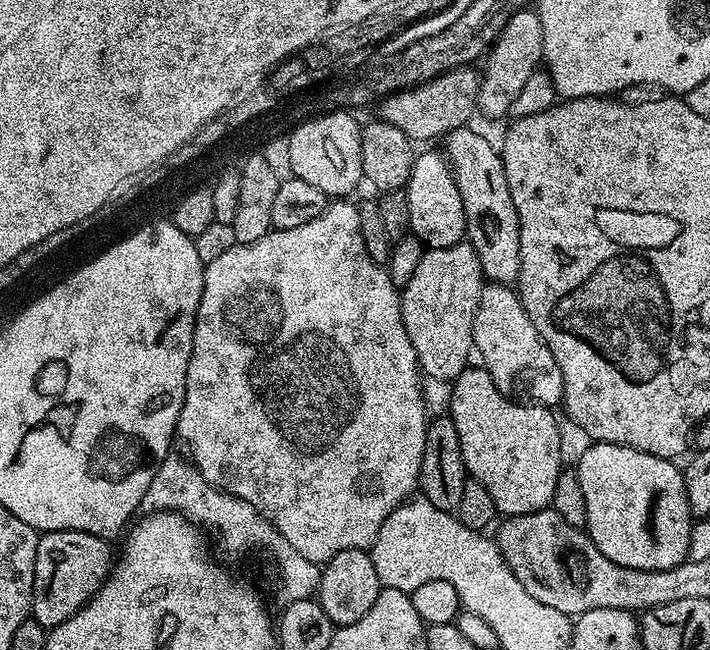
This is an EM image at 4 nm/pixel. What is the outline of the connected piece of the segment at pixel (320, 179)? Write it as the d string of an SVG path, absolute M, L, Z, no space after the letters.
M351 111L327 112L314 115L291 129L287 137L291 175L318 186L329 198L348 198L352 191L364 180L362 170L362 131L361 121L356 121Z

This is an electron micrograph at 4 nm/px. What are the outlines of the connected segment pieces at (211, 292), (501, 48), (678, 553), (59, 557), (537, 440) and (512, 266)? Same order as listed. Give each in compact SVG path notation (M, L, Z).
M352 202L329 203L324 212L318 214L318 218L306 222L306 226L278 228L267 232L262 238L258 238L258 242L250 242L249 244L236 243L232 249L226 251L226 254L219 256L214 262L206 265L204 270L204 289L202 290L202 298L200 299L198 314L194 322L194 338L192 339L192 349L190 350L190 362L186 370L186 398L176 423L176 436L179 443L181 440L188 447L188 452L186 451L187 459L196 465L197 470L220 491L229 492L232 496L242 498L242 502L250 502L250 506L254 506L264 519L271 522L278 530L278 534L282 534L282 538L286 538L286 542L290 542L290 546L294 546L294 550L298 550L298 554L302 554L302 558L310 558L310 562L314 562L318 566L327 564L330 558L334 558L334 554L342 554L342 550L354 550L355 548L371 549L372 543L376 541L376 535L380 533L380 527L386 522L386 518L399 504L405 503L417 491L420 483L420 471L422 470L422 454L426 446L426 430L428 429L426 419L424 420L424 396L420 393L420 380L422 381L420 364L416 360L414 346L410 342L410 334L406 334L406 326L402 322L401 289L388 277L387 271L381 265L379 268L372 261L372 256L368 253L368 244L364 241L364 232L360 229L360 212L354 205L348 203Z
M525 10L508 16L503 21L504 29L492 48L488 52L486 61L488 65L482 68L480 77L480 102L478 105L481 113L488 116L507 117L511 110L511 104L522 91L526 78L541 67L544 59L544 43L542 42L542 22L540 15L534 10Z
M592 442L589 445L574 465L574 471L578 482L582 482L582 495L586 498L586 531L598 550L612 562L634 570L666 571L688 560L688 548L694 544L694 517L686 498L683 471L675 468L672 460L646 454L627 444Z
M58 530L43 533L34 562L31 619L51 630L78 614L78 610L95 596L110 575L108 544L105 537L89 532Z
M482 366L464 368L462 374L458 374L458 378L451 381L450 388L452 388L452 409L450 409L450 415L454 422L454 430L458 430L458 442L462 442L462 458L464 459L465 473L471 479L482 482L482 486L486 486L490 498L494 498L494 506L496 507L497 513L509 517L526 515L532 511L542 511L544 508L549 507L554 498L554 486L558 486L558 478L562 471L562 465L560 465L560 428L556 425L555 418L552 417L554 415L553 409L542 408L540 405L531 402L515 404L515 399L504 396L496 389L496 383L492 381L490 374Z
M470 126L452 131L444 138L445 155L462 195L465 235L478 254L485 279L491 283L515 283L521 272L521 226L506 180L499 149Z

